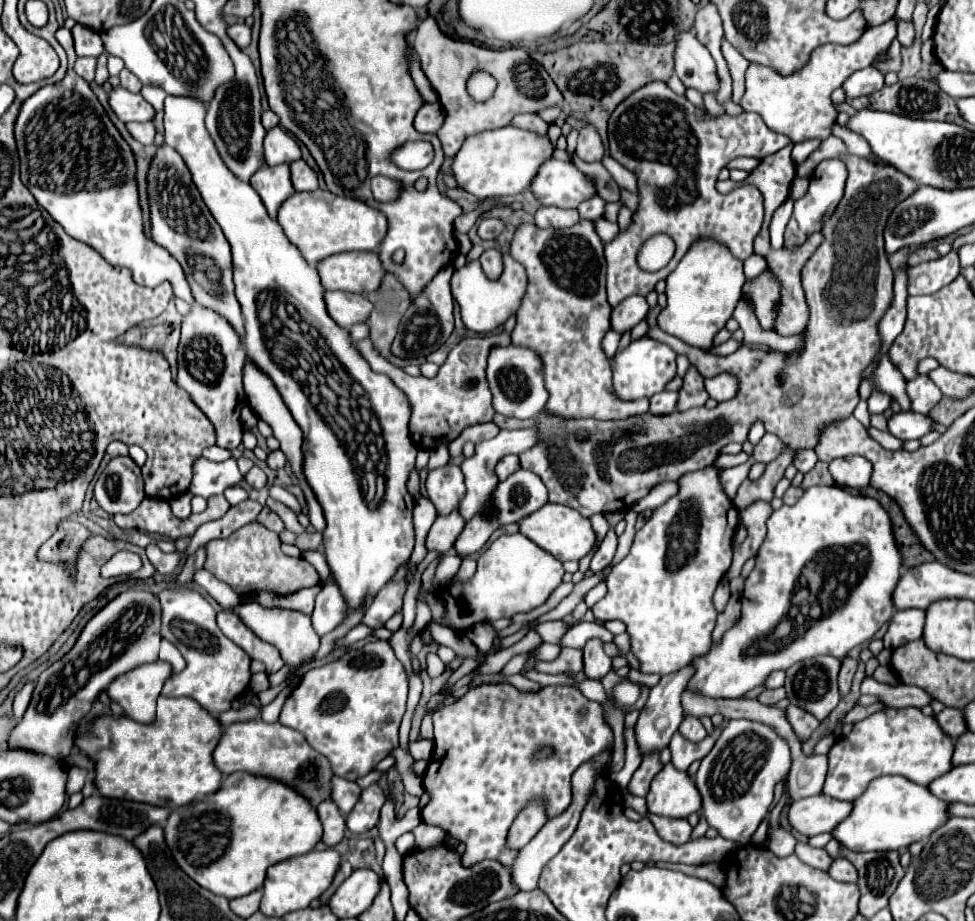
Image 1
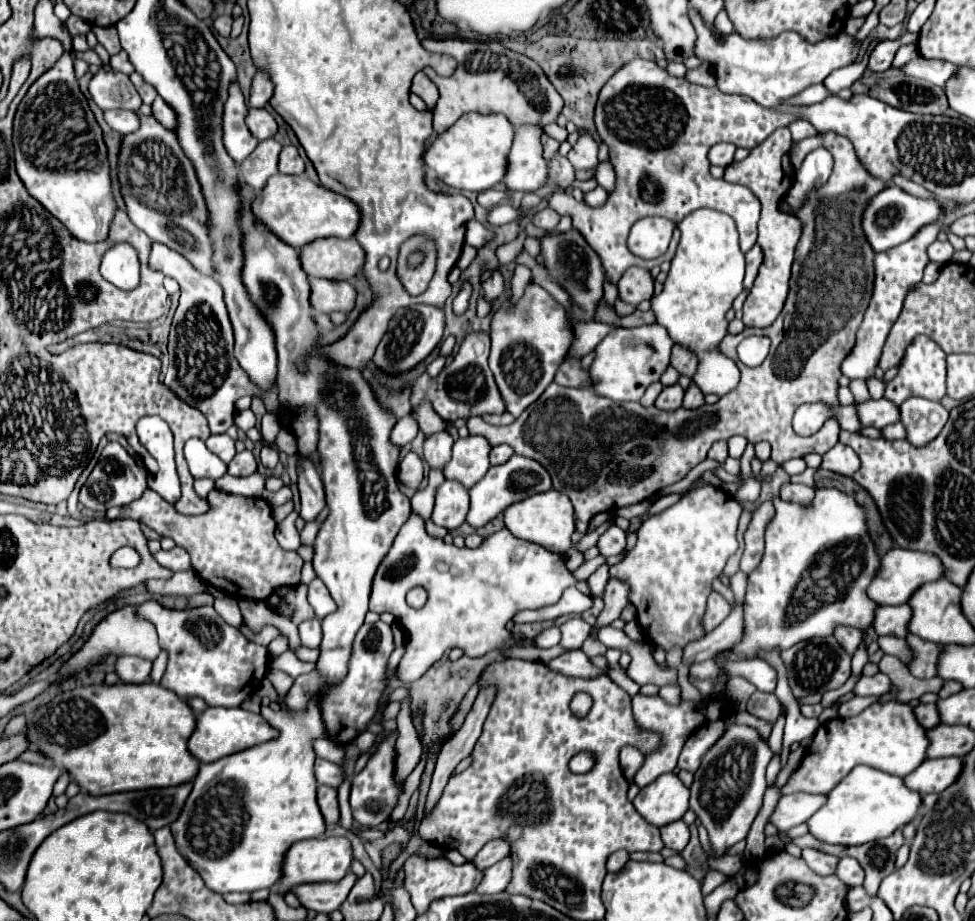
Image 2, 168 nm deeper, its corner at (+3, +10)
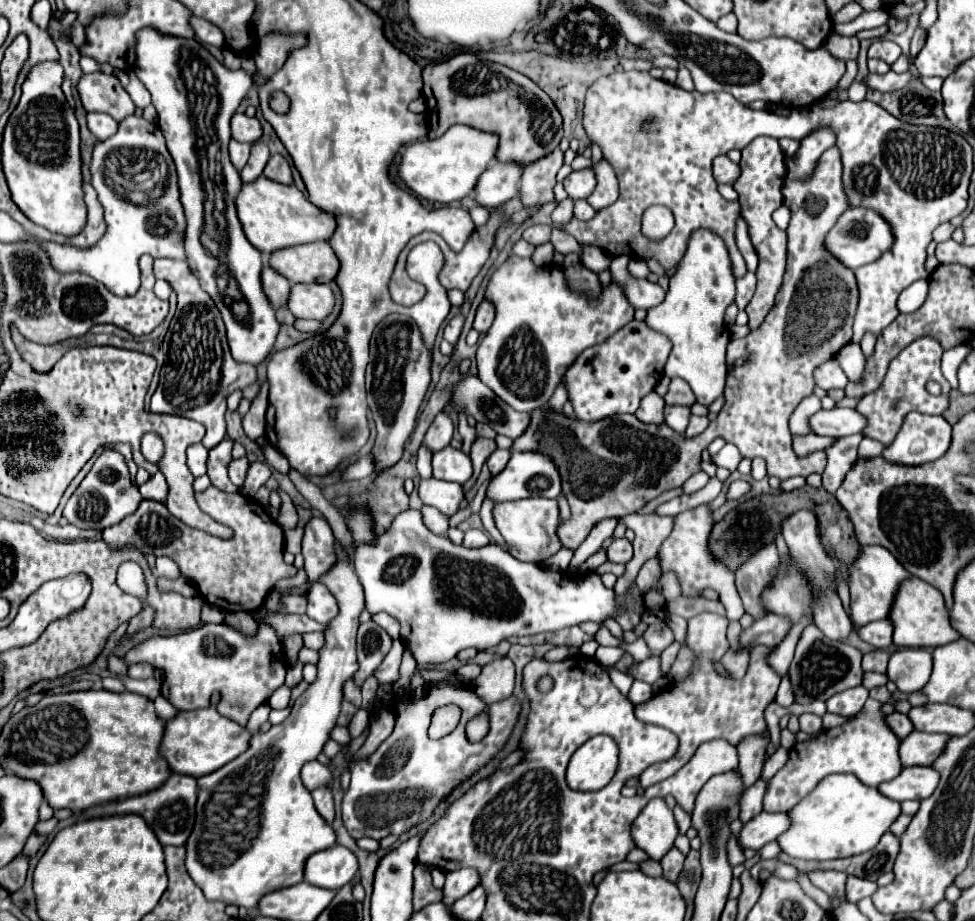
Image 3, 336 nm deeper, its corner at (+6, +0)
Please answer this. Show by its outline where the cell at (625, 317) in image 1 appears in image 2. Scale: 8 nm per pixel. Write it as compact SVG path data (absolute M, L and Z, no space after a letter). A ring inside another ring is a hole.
M632 266L618 282L620 300L628 304L640 304L642 300L650 300L654 294L654 280L648 270Z

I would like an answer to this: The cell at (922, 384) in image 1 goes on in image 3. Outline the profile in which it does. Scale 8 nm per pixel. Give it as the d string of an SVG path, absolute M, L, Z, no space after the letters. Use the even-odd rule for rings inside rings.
M921 336L913 340L893 362L889 364L887 376L881 384L881 388L873 394L867 394L859 400L855 410L867 420L867 426L863 428L863 436L881 442L883 446L891 446L895 440L895 434L899 432L903 418L909 412L921 412L921 414L943 414L949 406L949 382L941 374L941 354L943 348L939 340L931 336ZM933 388L937 391L933 394ZM932 390L932 391L931 391Z

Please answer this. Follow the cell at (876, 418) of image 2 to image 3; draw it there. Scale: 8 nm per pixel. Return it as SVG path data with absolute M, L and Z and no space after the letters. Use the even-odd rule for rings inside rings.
M833 408L833 410L821 410L815 412L809 418L809 428L817 436L847 436L847 434L857 434L863 430L863 416L851 408Z

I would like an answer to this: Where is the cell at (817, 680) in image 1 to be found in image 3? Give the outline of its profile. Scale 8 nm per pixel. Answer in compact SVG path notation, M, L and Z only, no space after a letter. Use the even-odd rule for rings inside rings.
M807 626L799 638L795 658L789 668L789 678L795 690L795 702L809 704L813 700L827 700L837 692L843 692L847 688L859 686L863 682L863 668L861 668L861 650L823 636L819 628Z

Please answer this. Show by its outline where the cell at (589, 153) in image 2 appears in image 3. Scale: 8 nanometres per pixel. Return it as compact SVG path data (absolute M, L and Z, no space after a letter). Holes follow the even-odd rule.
M589 168L589 170L579 170L579 172L573 172L571 176L565 178L565 192L571 200L587 200L589 194L593 192L595 188L595 172Z

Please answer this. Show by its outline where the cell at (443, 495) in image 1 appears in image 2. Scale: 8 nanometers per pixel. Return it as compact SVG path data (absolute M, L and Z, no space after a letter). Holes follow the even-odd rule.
M446 430L432 434L424 442L424 458L430 468L444 470L452 458L452 436Z

